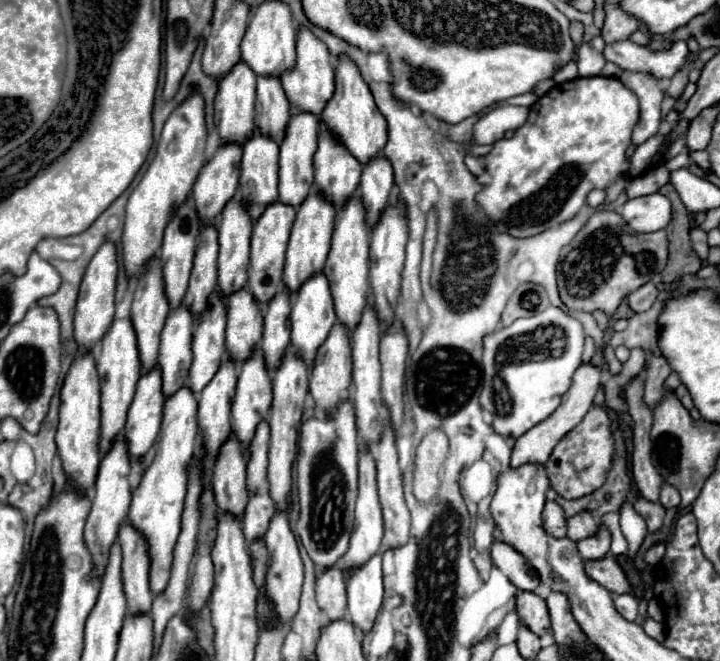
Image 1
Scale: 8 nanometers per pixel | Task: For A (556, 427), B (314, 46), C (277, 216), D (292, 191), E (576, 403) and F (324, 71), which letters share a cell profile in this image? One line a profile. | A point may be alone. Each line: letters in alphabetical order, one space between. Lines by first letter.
A E
B F
C
D

